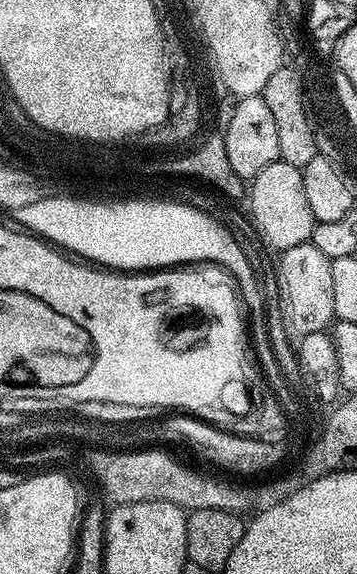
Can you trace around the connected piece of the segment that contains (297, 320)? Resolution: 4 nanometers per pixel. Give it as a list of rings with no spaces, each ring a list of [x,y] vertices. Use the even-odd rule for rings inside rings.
[[[310,241],[280,252],[275,270],[282,317],[288,330],[297,337],[326,330],[334,322],[335,309],[331,285],[331,259],[320,249],[315,249],[315,245]]]

